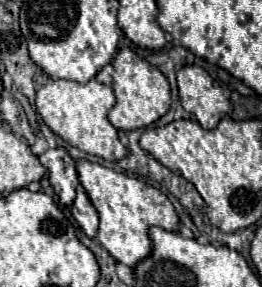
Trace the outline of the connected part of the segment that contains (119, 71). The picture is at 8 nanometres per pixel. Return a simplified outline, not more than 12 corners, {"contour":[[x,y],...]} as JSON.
{"contour":[[130,48],[116,54],[108,120],[146,128],[168,112],[170,86]]}

